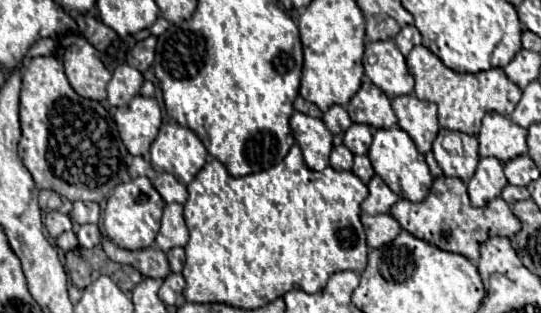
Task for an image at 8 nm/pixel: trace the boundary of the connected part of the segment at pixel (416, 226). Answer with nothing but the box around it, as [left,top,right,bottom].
[391,177,521,261]

